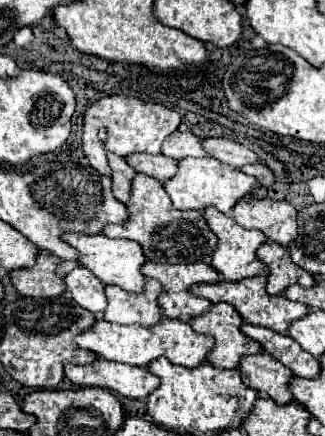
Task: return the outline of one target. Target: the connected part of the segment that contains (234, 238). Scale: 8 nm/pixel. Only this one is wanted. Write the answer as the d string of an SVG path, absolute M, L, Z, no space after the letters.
M206 207L204 209L204 219L208 221L210 229L218 235L218 247L212 255L212 267L226 279L226 281L238 281L238 279L246 279L246 277L254 277L254 275L270 275L270 267L266 267L266 263L262 263L256 257L256 251L260 247L260 243L266 243L266 235L262 235L262 231L252 231L252 229L244 229L238 223L234 223L230 217L226 217L224 213L220 213L214 207Z

